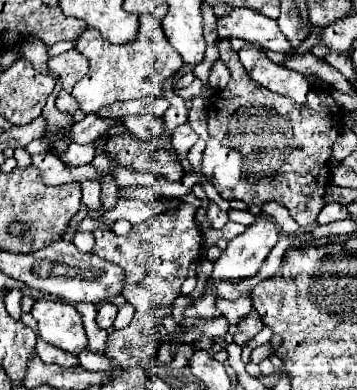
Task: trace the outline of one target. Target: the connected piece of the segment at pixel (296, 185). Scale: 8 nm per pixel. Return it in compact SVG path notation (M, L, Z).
M220 40L218 48L220 60L230 68L232 78L224 90L208 98L210 138L198 172L208 178L224 200L244 200L248 206L278 202L290 210L292 218L304 230L310 230L326 206L324 194L330 184L328 162L332 144L340 136L340 122L336 122L340 120L340 112L334 98L312 88L310 104L286 110L286 104L294 104L294 100L258 88L244 70L238 70L242 64L228 40Z

